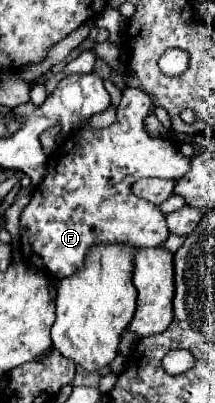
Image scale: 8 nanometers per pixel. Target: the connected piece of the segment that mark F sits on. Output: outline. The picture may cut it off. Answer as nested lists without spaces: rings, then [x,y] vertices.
[[[126,88],[122,92],[122,102],[116,108],[116,122],[106,126],[102,132],[88,130],[82,126],[72,132],[54,152],[56,156],[48,162],[48,172],[40,182],[40,188],[34,192],[30,204],[22,210],[20,216],[20,240],[24,260],[52,278],[62,280],[72,276],[86,260],[86,254],[100,244],[128,244],[134,248],[144,246],[162,246],[170,234],[166,228],[164,212],[132,194],[132,184],[140,178],[158,176],[158,178],[180,178],[190,170],[190,158],[178,152],[178,146],[172,140],[152,138],[144,130],[144,118],[152,110],[150,98],[138,88]]]

